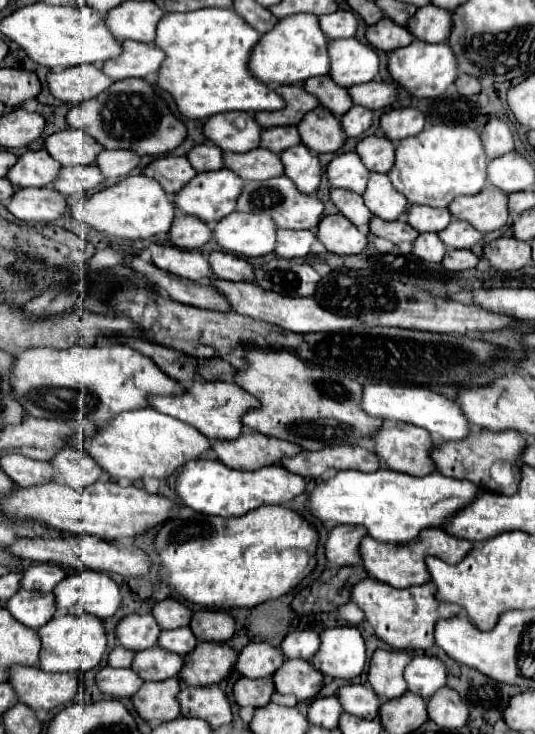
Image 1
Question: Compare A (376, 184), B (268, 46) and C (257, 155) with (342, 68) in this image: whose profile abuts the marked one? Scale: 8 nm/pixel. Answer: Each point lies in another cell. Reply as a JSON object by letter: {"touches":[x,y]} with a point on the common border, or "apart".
{"A":"apart","B":{"touches":[329,57]},"C":"apart"}

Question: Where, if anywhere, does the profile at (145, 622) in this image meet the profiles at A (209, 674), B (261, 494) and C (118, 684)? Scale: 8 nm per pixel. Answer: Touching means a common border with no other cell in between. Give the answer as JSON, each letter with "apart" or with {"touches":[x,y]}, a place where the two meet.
{"A":"apart","B":"apart","C":"apart"}

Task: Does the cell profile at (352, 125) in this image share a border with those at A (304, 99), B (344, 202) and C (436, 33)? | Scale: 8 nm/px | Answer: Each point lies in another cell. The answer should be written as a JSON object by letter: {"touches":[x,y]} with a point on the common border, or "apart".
{"A":"apart","B":"apart","C":"apart"}

